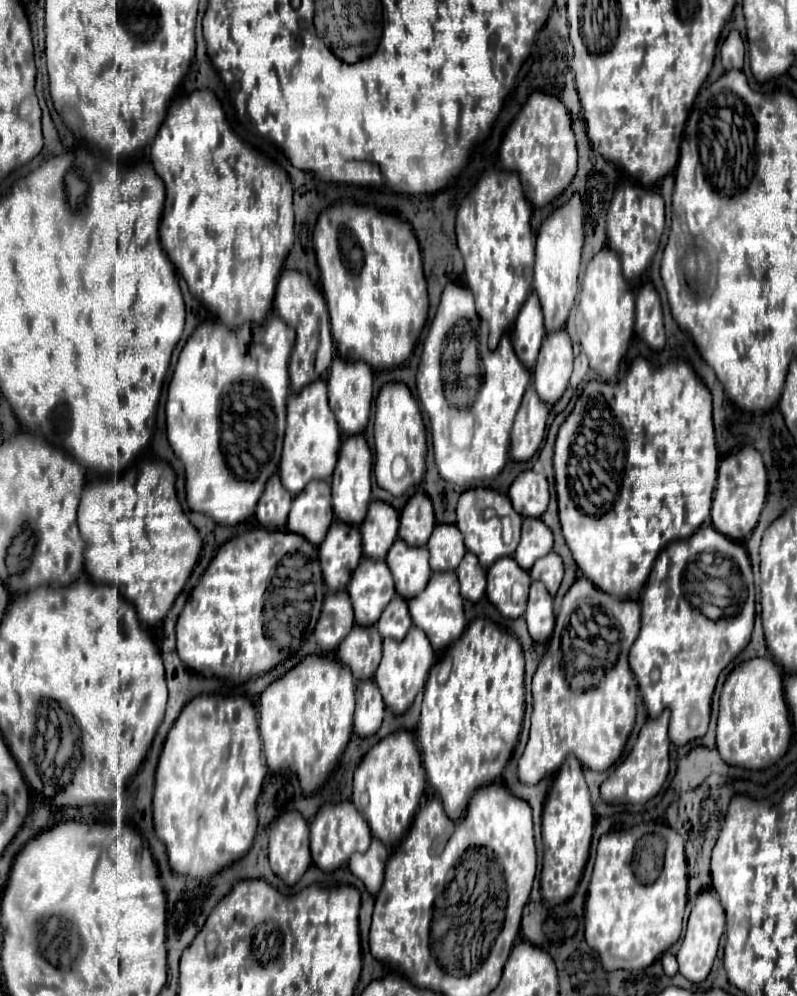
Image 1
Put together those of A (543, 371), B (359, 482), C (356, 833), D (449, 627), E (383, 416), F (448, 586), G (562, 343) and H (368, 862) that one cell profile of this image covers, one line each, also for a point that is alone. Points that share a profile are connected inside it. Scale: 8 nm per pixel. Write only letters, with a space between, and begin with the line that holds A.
A G
B
C
D F
E
H

